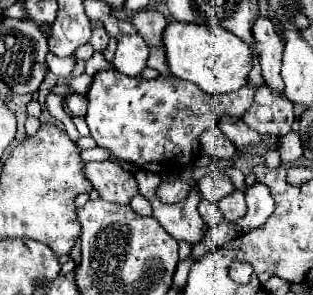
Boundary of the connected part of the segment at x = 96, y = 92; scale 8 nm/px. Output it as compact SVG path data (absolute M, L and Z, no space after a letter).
M103 70L93 76L87 92L87 114L91 136L97 146L111 150L119 160L135 164L155 174L179 174L201 150L201 132L219 122L221 116L241 118L253 102L255 88L250 83L231 94L211 96L189 80L159 76L153 80L129 78L117 70Z

